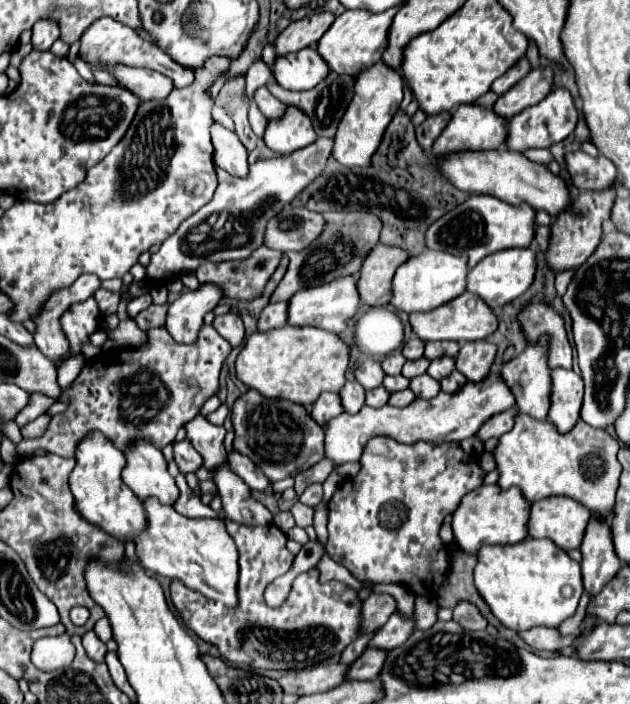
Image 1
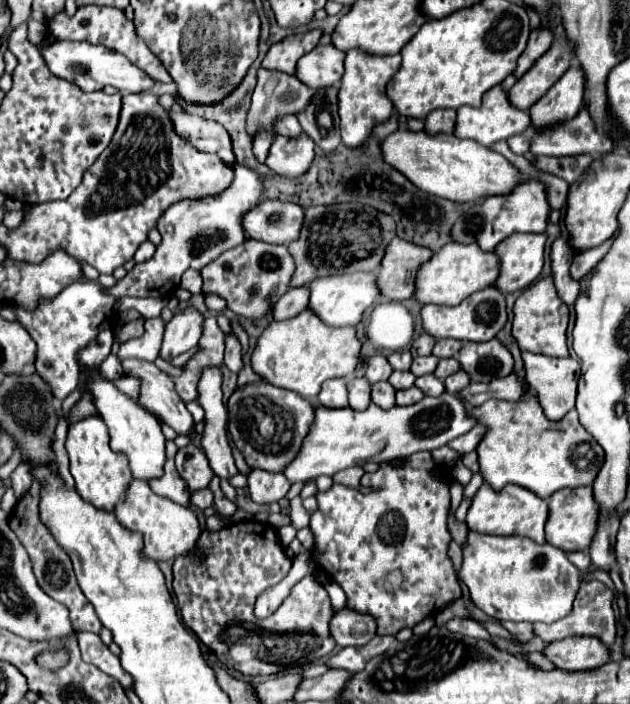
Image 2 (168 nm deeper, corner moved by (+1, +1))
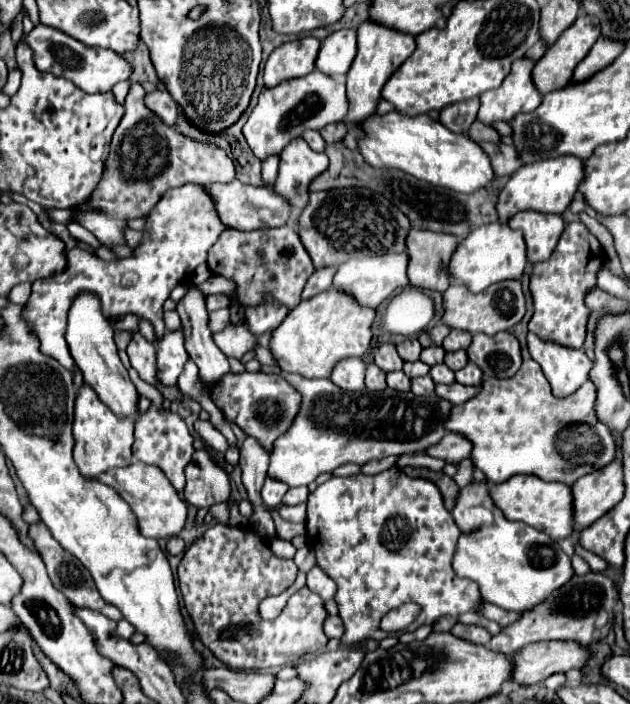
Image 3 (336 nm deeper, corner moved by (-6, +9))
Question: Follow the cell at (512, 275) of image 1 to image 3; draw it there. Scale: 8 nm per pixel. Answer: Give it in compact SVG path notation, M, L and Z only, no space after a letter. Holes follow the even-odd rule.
M522 210L514 214L508 220L508 226L524 232L530 264L548 260L558 244L560 234L566 228L564 218L560 214L540 214L534 210Z

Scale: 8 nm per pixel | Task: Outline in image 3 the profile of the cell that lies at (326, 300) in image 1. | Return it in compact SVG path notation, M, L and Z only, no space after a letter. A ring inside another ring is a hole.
M402 252L402 254L384 254L384 256L376 256L376 258L362 258L362 260L352 258L352 262L340 264L332 286L352 294L362 306L378 308L386 298L390 298L390 294L394 294L396 290L410 284L406 268L408 268L408 254L406 252Z

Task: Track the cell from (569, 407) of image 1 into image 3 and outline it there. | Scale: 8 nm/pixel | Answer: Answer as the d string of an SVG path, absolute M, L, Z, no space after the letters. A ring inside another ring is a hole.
M532 332L528 334L528 348L532 358L542 366L542 372L552 384L552 392L556 396L564 398L588 380L592 360L582 350L542 340Z

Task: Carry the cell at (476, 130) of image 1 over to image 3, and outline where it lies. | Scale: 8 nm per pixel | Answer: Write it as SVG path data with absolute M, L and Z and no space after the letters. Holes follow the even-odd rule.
M520 58L512 64L512 72L500 88L488 90L480 96L478 120L490 124L494 120L510 120L518 112L532 112L540 106L542 96L532 82L532 68L536 60Z

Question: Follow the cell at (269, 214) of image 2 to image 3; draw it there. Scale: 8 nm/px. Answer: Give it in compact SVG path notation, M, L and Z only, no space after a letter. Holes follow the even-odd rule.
M238 180L228 182L228 184L206 184L202 188L210 196L218 218L228 228L256 230L264 226L284 226L290 216L290 206L284 202L284 198L276 196L270 188L258 188L258 186L242 184Z

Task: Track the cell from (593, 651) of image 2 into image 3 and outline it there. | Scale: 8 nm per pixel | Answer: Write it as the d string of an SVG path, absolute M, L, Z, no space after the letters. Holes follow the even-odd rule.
M538 642L532 646L524 646L520 648L514 656L512 656L512 676L510 680L520 684L520 686L530 686L530 684L538 684L544 682L548 676L558 674L558 672L568 672L570 668L582 668L588 660L588 650L580 650L580 646L572 646L572 642Z

